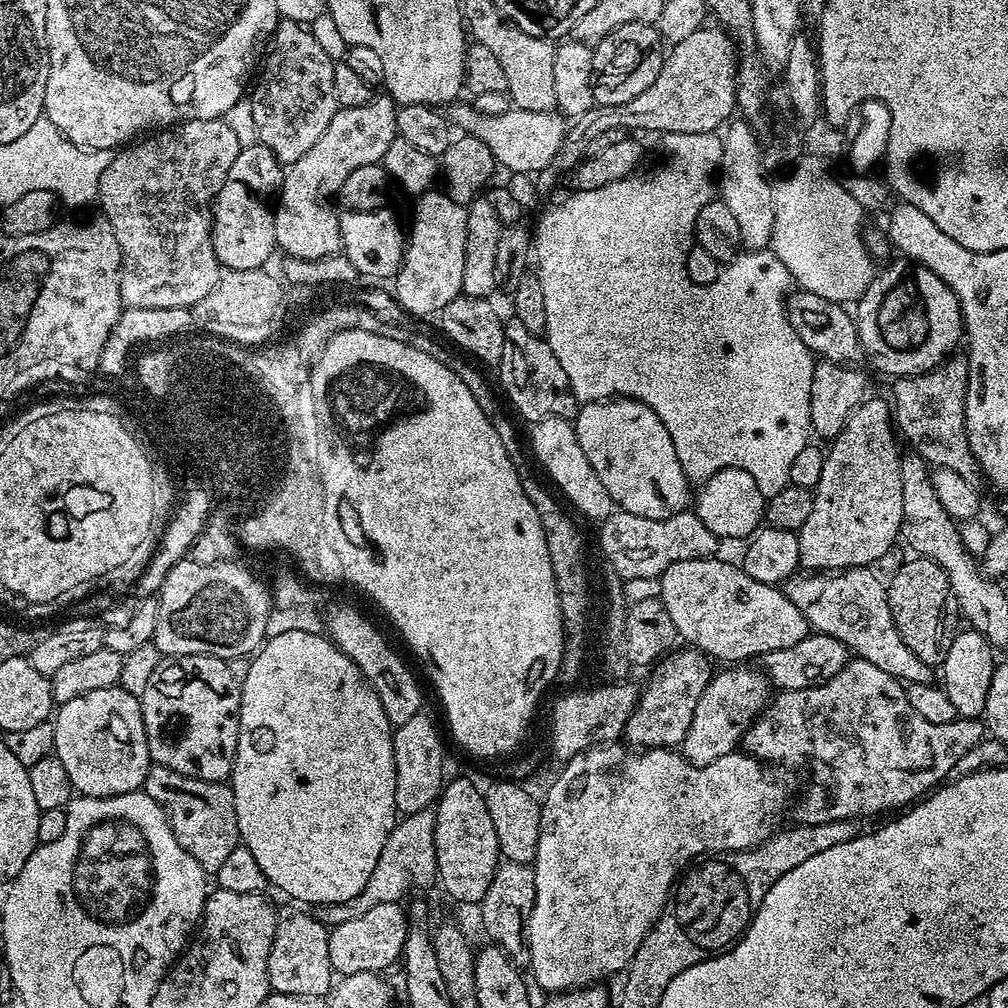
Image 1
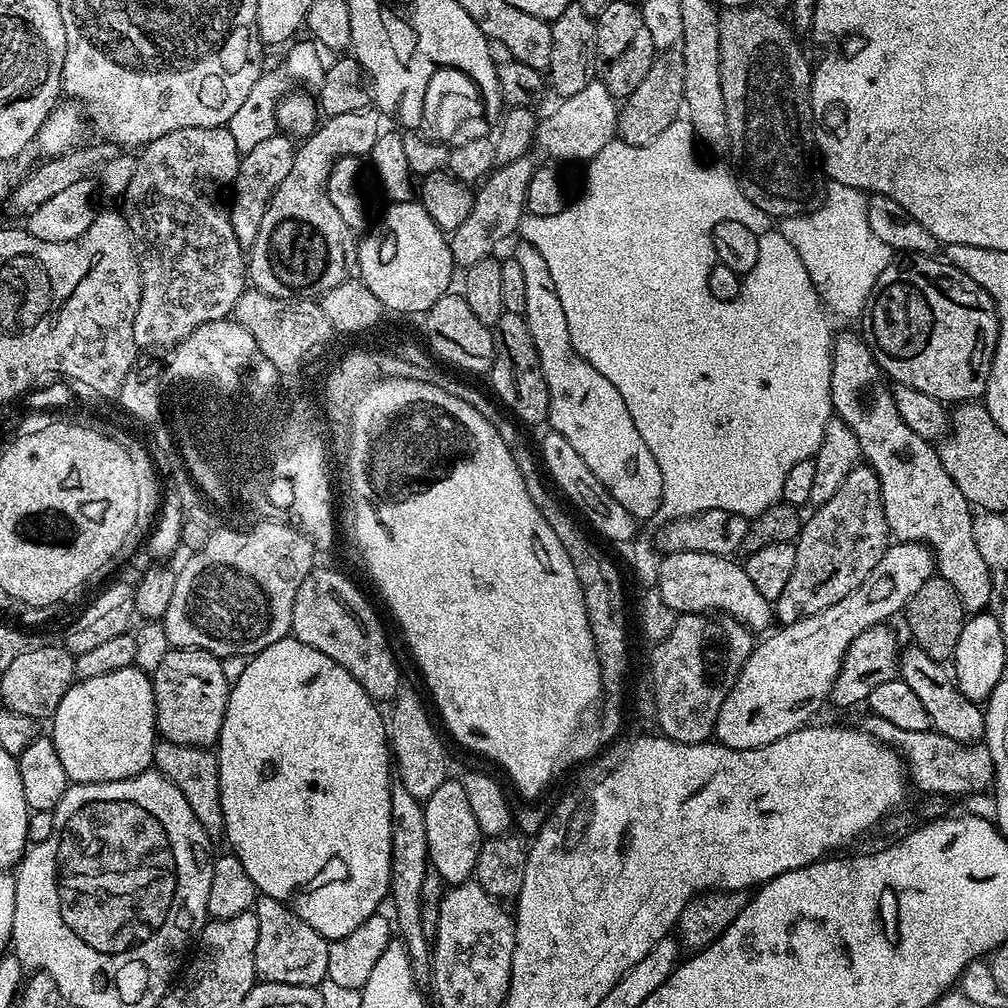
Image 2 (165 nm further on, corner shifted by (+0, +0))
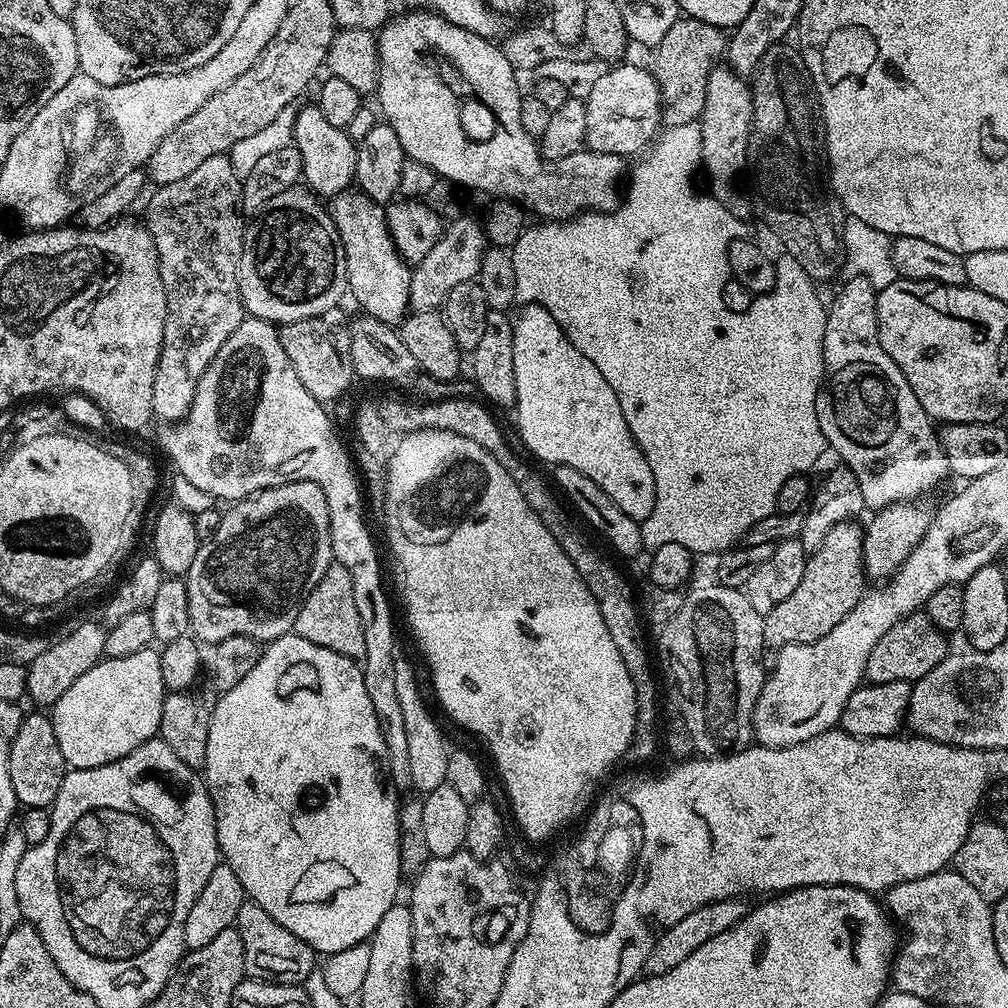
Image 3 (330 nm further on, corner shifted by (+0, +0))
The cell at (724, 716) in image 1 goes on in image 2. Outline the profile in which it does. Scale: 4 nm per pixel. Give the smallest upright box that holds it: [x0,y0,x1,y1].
[715,542,934,750]

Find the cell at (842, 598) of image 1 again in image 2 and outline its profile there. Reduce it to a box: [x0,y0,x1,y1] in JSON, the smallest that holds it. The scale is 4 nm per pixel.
[898,646,984,744]

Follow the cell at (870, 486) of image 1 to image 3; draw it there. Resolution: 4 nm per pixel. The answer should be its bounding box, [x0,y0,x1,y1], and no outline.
[764,520,866,649]

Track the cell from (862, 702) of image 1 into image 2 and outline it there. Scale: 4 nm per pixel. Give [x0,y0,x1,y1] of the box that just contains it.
[862,715,994,798]

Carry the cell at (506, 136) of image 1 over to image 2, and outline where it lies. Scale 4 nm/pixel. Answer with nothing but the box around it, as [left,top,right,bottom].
[536,82,618,161]

